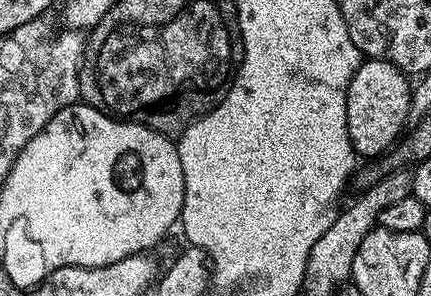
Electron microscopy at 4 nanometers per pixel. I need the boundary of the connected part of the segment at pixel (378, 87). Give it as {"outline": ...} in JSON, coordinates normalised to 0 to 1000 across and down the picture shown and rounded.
{"outline":[[[863,196],[840,199],[835,223],[828,226],[824,250],[814,264],[814,291],[805,291],[805,439],[831,530],[891,530],[933,470],[949,409],[951,307],[951,260],[923,236],[907,209],[868,203]]]}

